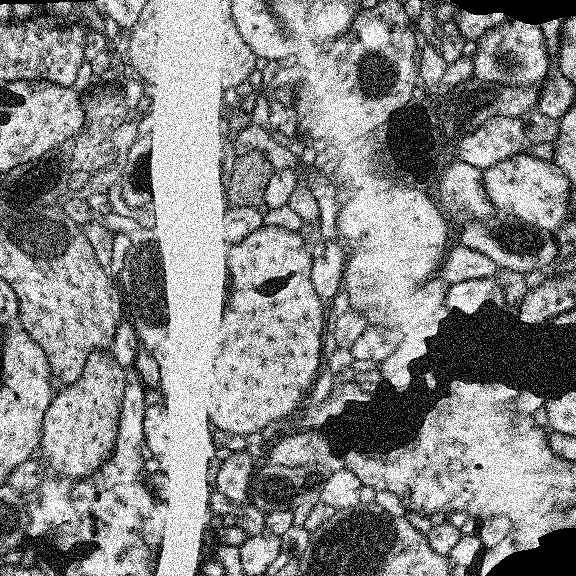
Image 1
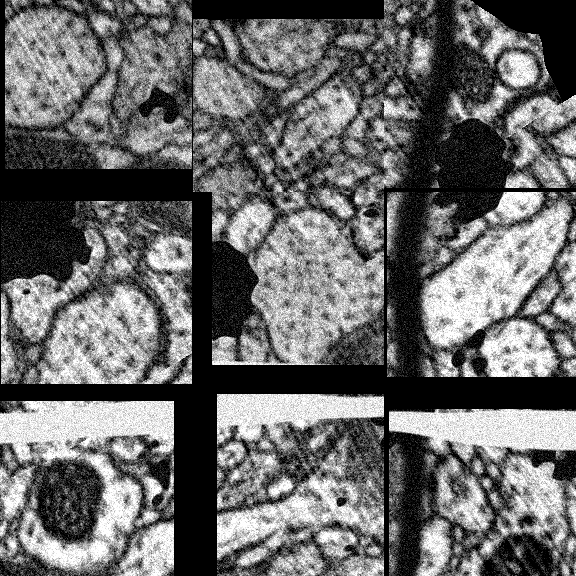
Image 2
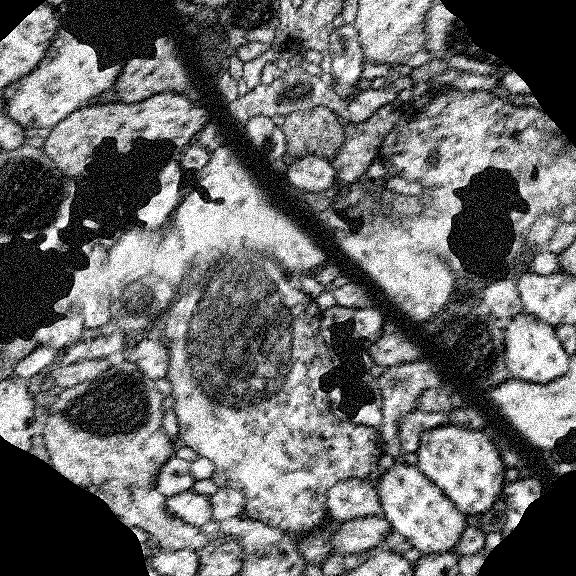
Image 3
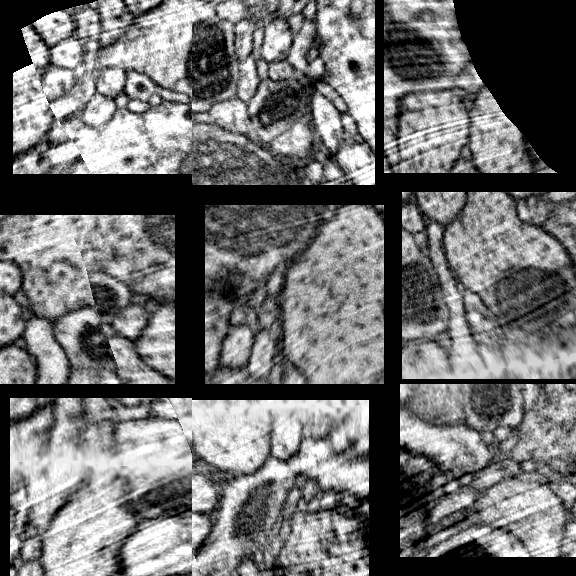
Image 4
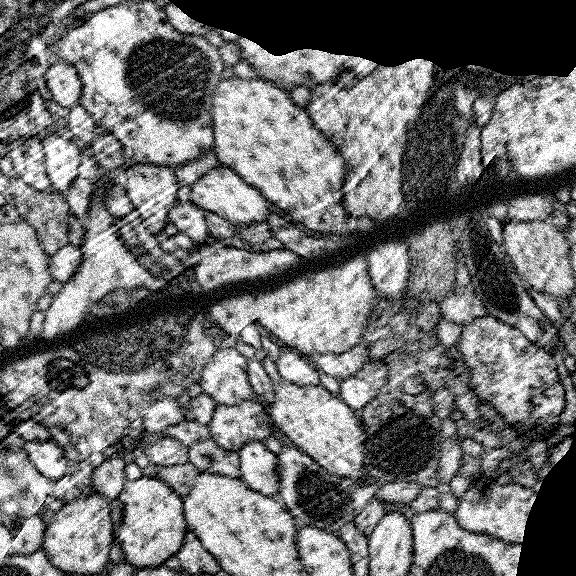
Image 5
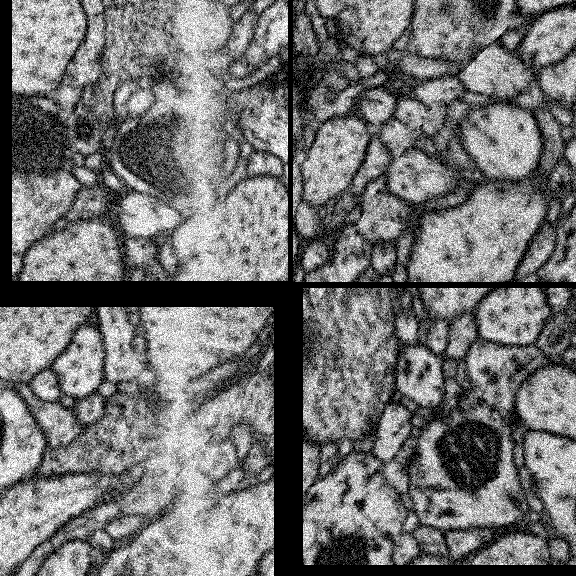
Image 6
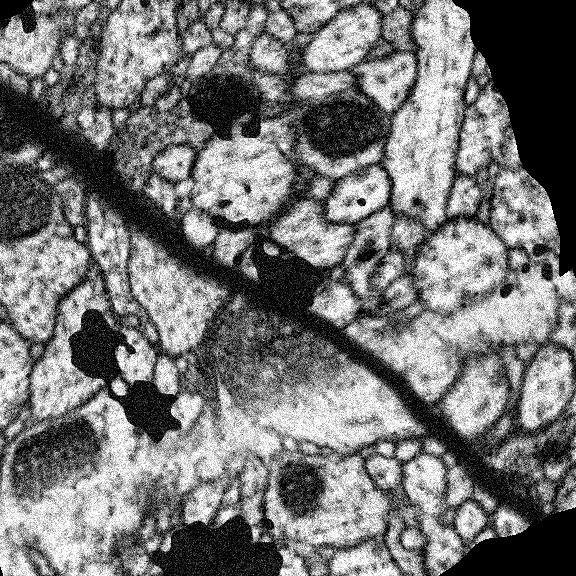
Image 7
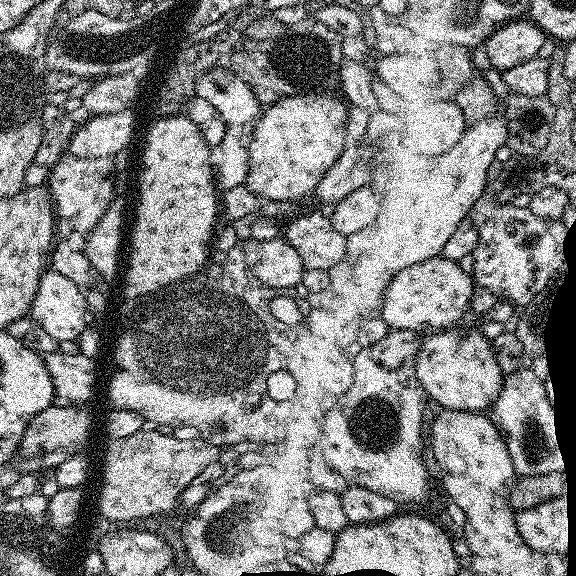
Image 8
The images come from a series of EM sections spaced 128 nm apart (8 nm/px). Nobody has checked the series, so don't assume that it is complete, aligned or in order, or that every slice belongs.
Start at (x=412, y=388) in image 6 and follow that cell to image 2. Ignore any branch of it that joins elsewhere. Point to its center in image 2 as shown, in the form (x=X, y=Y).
(x=460, y=498)

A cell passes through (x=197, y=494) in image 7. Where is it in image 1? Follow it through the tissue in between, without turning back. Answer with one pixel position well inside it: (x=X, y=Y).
(x=259, y=552)

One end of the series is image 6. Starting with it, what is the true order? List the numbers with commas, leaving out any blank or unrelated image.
6, 2, 8, 5, 7, 3, 4, 1

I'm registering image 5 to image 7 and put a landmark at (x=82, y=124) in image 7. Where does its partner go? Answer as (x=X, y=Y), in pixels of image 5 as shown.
(x=460, y=289)

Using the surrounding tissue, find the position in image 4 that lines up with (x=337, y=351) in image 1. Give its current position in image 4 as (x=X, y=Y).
(x=267, y=317)

